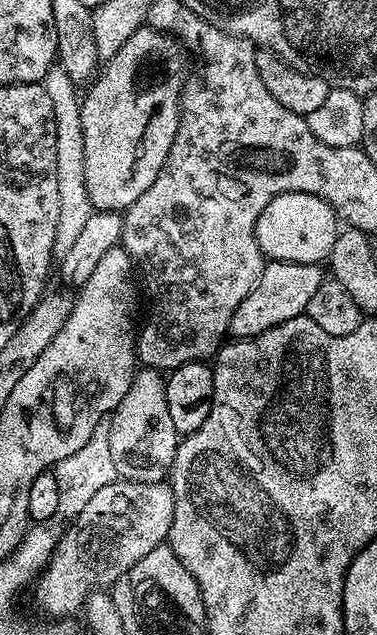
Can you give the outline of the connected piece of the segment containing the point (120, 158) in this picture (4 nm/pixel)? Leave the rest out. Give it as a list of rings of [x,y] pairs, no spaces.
[[[147,26],[140,28],[126,38],[118,54],[107,59],[102,75],[91,85],[88,97],[83,97],[80,117],[84,135],[84,177],[93,209],[102,212],[131,209],[132,203],[146,194],[160,177],[182,128],[180,91],[188,80],[187,51],[189,49],[170,32],[159,32]]]

